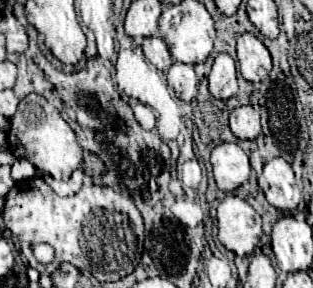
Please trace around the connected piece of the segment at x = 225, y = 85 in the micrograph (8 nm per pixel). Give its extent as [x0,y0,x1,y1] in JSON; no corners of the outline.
[209,53,237,99]

